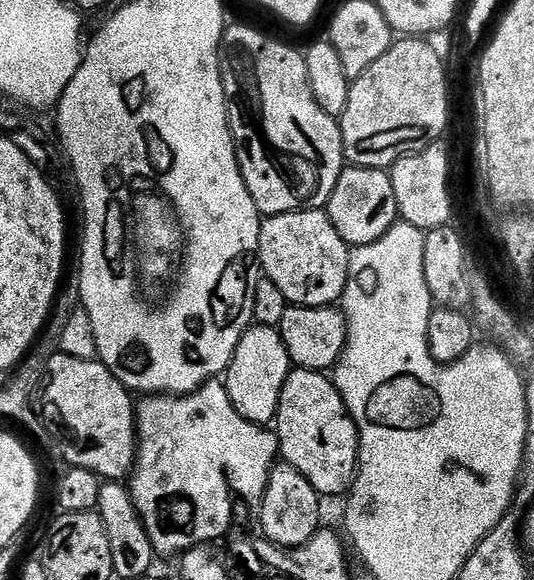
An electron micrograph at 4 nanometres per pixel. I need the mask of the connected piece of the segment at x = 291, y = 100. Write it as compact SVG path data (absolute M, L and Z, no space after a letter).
M232 23L221 35L221 79L225 103L229 105L229 130L233 134L237 163L257 211L272 216L328 207L331 192L335 192L335 184L339 184L339 176L347 165L345 145L340 121L323 112L311 92L304 53L249 26Z

